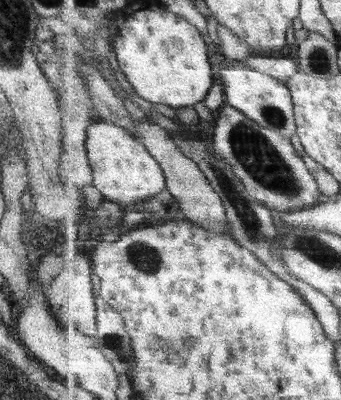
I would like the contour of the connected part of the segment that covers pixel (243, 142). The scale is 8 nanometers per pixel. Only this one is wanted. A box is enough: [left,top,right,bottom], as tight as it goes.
[213,103,322,211]

